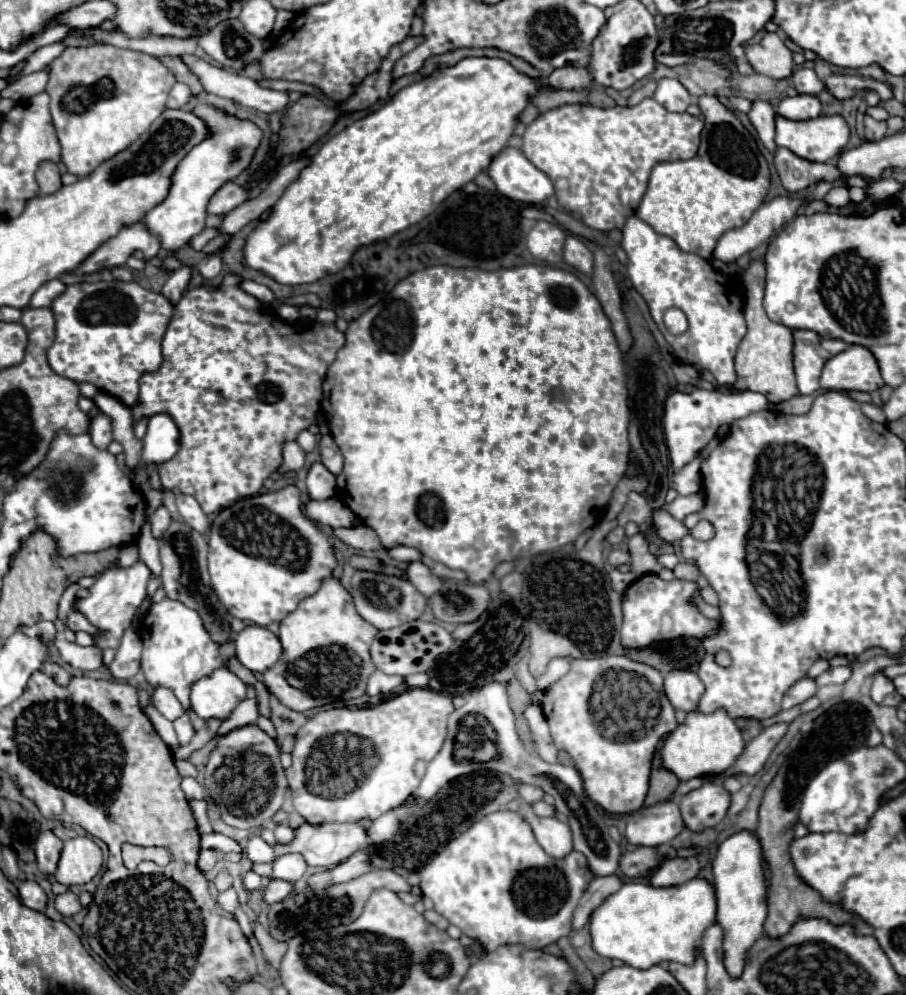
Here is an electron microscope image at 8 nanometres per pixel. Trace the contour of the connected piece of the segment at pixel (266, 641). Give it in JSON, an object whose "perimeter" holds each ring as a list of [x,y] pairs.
{"perimeter":[[[249,625],[235,635],[237,659],[249,671],[265,671],[273,667],[281,655],[279,637],[261,625]]]}

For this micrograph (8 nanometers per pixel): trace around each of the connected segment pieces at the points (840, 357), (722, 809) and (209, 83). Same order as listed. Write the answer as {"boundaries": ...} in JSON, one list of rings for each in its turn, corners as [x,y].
{"boundaries":[[[[849,345],[829,359],[821,373],[821,387],[833,391],[877,391],[883,379],[875,357],[861,345]]],[[[705,783],[695,791],[681,797],[681,815],[685,827],[691,831],[703,831],[723,821],[731,803],[729,791],[721,783]]],[[[179,55],[179,59],[199,79],[201,87],[207,93],[233,99],[239,105],[253,107],[263,113],[275,113],[275,111],[285,109],[287,105],[287,93],[283,91],[263,89],[253,79],[227,71],[217,65],[211,65],[205,59],[195,57],[195,55]]]]}

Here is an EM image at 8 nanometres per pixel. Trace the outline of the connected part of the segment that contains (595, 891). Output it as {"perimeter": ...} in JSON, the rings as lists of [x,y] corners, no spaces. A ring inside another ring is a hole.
{"perimeter":[[[617,875],[595,877],[577,905],[577,911],[573,917],[573,929],[583,929],[589,923],[589,915],[593,913],[593,907],[597,907],[597,903],[603,903],[609,895],[613,895],[613,891],[619,891],[619,889],[621,889],[621,879]]]}

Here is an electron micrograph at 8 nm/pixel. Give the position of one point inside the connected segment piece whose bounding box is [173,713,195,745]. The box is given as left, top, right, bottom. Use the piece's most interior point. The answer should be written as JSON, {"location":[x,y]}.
{"location":[184,731]}

